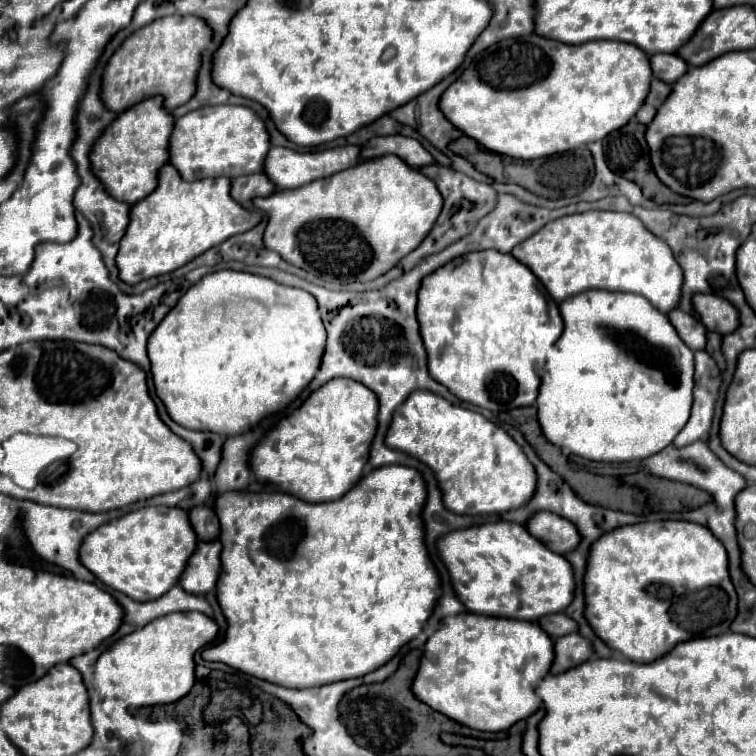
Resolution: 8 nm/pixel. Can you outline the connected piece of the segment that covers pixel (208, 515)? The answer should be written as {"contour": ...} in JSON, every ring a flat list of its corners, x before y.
{"contour":[[198,506,190,512,190,520,194,526,194,532,202,542,212,542,220,536,220,524,212,508,208,506]]}

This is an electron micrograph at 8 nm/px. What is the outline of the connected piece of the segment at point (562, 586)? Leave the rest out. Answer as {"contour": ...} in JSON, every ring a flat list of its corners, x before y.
{"contour":[[500,520,450,532,438,540,438,550,468,612,538,622,542,616,564,612,574,600,574,570,566,556,550,552,520,524]]}

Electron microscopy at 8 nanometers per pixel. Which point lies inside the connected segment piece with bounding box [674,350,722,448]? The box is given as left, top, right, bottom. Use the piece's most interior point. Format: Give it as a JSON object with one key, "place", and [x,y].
{"place":[707,381]}

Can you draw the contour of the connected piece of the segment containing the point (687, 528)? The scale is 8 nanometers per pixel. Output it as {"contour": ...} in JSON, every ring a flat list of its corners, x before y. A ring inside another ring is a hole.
{"contour":[[666,520,666,522,642,522,642,524,634,524,634,526,622,526,622,528,616,528,608,534,604,534,602,538,598,538,594,542,594,546,590,548,590,556,588,556,588,568,586,568,586,578,584,578,584,584,586,584,586,618,590,622,590,626,594,628,594,632,614,650,622,652,626,658,634,660,634,662,654,662,658,660,660,656,668,654,674,644,682,642,682,640,690,640,690,638,706,638,706,636,720,636,720,634,726,634,730,632,730,624,734,622,736,614,738,614,738,596,736,596,736,590,734,590,734,584,730,582,730,574,728,574,728,554,726,554,726,548,724,544,708,530,708,528,702,528,702,524,694,524,694,522,686,522,686,520],[682,604,688,604,692,616,674,616,676,608,680,608],[690,618,690,628,684,628,684,624,688,622]]}

